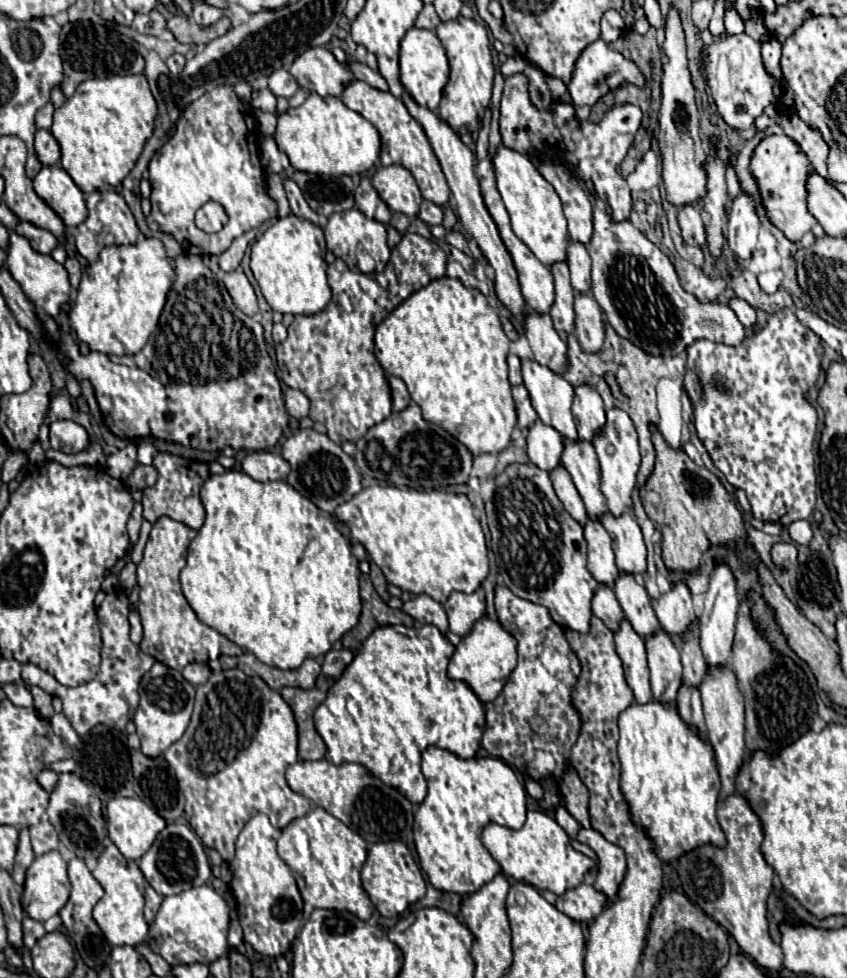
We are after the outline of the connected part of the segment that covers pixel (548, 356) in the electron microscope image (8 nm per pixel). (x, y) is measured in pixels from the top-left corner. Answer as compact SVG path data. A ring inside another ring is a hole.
M531 312L523 320L523 324L527 328L525 336L531 344L535 360L539 364L551 368L555 374L563 376L563 372L567 372L567 368L569 368L569 364L567 364L567 342L561 340L559 334L555 332L555 328L551 324L551 316Z

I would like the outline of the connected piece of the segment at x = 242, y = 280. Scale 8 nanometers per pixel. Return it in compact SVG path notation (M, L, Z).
M237 268L235 272L231 274L225 274L223 276L223 282L227 286L227 292L231 294L235 306L245 312L247 316L255 316L259 306L257 306L257 296L255 296L255 290L251 286L251 282L247 280L245 272L241 268Z

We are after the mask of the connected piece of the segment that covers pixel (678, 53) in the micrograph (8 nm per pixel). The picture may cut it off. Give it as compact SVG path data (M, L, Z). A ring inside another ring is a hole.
M675 10L667 16L665 26L665 42L663 52L669 58L669 62L663 66L663 80L661 80L661 110L659 110L659 152L663 160L663 182L667 190L667 200L675 208L685 208L687 204L697 206L703 196L707 194L707 172L705 172L705 158L707 152L701 142L699 132L699 114L695 106L695 90L689 78L687 70L687 58L685 58L685 36L681 28L679 14Z

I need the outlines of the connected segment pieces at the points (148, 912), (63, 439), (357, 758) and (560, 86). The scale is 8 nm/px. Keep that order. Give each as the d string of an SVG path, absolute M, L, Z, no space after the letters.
M149 884L145 886L145 920L151 922L159 910L159 904L161 904L163 896L159 896Z
M59 420L49 426L51 434L51 448L61 450L65 454L77 454L89 446L89 434L83 426L69 422L69 420Z
M383 626L377 628L355 654L353 662L343 672L341 680L333 684L325 702L315 710L315 728L327 744L327 756L333 764L359 762L373 776L397 788L409 802L421 804L427 796L427 782L421 774L421 754L427 746L447 748L459 758L475 758L483 736L483 702L461 680L447 676L447 664L455 652L449 638L435 626L407 628Z
M547 78L547 84L549 84L549 88L551 88L555 100L563 100L563 98L565 98L567 86L565 86L561 80L557 80L557 78Z

